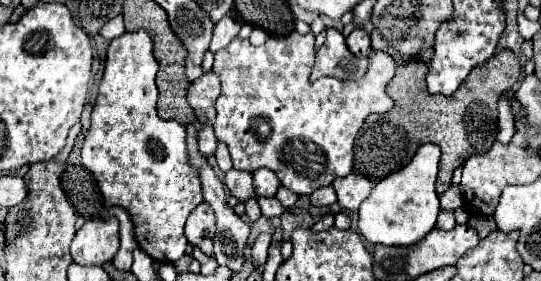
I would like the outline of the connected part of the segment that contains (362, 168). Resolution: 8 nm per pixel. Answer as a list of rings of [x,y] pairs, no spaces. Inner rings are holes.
[[[510,49],[494,53],[484,65],[484,85],[470,89],[462,85],[452,99],[446,95],[430,95],[426,89],[428,65],[424,61],[400,61],[396,75],[388,85],[388,95],[394,97],[394,109],[384,115],[370,115],[362,125],[356,143],[354,143],[354,169],[362,175],[378,181],[392,171],[408,165],[416,149],[424,143],[434,143],[442,149],[440,173],[438,173],[438,193],[444,193],[452,187],[452,171],[462,167],[462,163],[476,153],[486,153],[496,141],[498,133],[498,111],[496,103],[502,93],[520,77],[518,57]],[[384,119],[392,125],[384,125]]]

